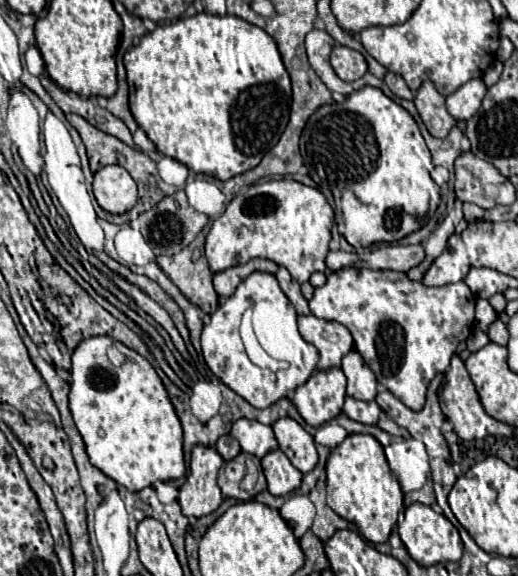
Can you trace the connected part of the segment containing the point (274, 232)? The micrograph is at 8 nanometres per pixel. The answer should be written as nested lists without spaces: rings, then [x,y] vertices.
[[[267,180],[257,182],[247,188],[243,188],[227,206],[227,210],[213,220],[213,226],[207,234],[205,242],[205,256],[209,260],[211,272],[221,272],[225,268],[245,264],[251,258],[267,258],[277,262],[279,266],[285,266],[291,276],[303,284],[311,278],[315,272],[325,270],[325,256],[331,240],[331,226],[333,226],[333,208],[329,206],[327,198],[317,190],[309,188],[295,180]]]

